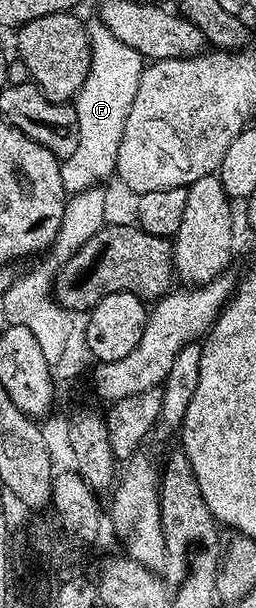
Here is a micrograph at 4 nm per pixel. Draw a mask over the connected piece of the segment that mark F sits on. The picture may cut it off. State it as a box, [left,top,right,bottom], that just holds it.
[61,20,145,194]

